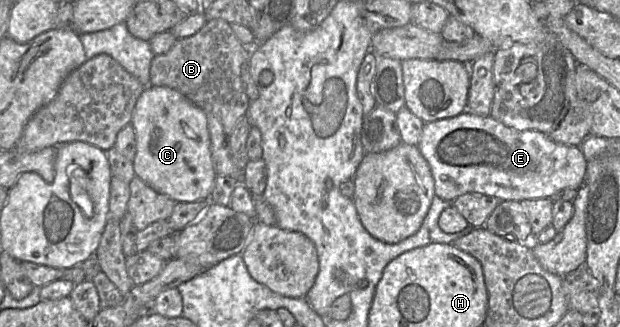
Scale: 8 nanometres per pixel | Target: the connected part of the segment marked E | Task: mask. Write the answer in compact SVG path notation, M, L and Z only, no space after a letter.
M467 110L453 118L426 123L418 148L431 168L435 196L450 203L467 193L493 196L501 201L551 198L566 188L578 190L586 178L587 160L580 146L557 143L535 130L517 131L490 115L479 116Z

